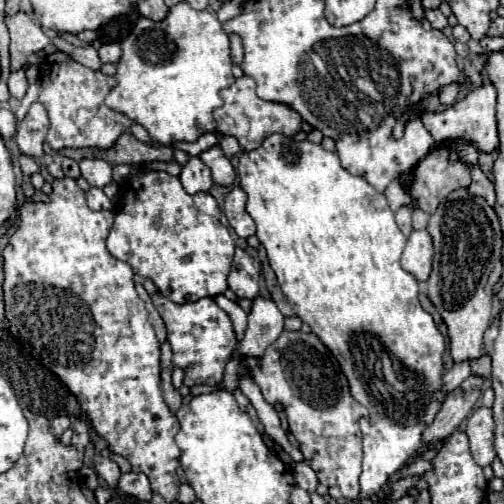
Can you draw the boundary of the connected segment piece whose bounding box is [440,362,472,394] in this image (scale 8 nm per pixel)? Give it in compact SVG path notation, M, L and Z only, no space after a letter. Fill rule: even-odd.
M462 362L462 364L454 364L452 370L444 372L442 380L444 380L444 386L440 390L444 390L444 394L450 394L454 388L458 388L468 376L470 376L470 364L468 362Z

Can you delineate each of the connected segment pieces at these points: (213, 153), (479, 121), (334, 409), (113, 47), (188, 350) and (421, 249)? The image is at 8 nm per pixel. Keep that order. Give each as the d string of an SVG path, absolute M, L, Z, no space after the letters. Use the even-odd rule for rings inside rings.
M212 146L208 150L204 150L200 156L198 156L212 172L212 178L214 178L214 184L220 184L220 186L230 186L236 178L236 172L230 164L230 160L222 154L220 146Z
M482 84L480 88L470 90L462 100L452 104L440 114L428 114L424 112L422 122L430 136L436 140L436 144L448 140L448 138L468 138L474 146L478 146L482 152L492 152L498 146L498 134L496 134L496 88L492 84Z
M284 330L280 338L266 348L262 360L244 358L242 364L250 368L266 402L282 404L290 432L300 444L304 462L316 472L318 482L324 486L338 486L344 498L356 500L362 462L360 418L368 418L368 410L352 398L336 358L320 338L312 332Z
M104 44L104 46L98 50L98 56L100 56L100 62L102 62L102 64L108 64L108 62L116 64L116 62L120 60L120 54L122 54L120 44Z
M160 294L152 296L154 306L158 308L166 330L168 342L172 346L172 362L174 366L186 368L186 386L194 384L218 384L224 374L224 366L230 360L230 352L234 352L234 330L228 314L216 304L214 298L202 298L190 304L174 304ZM190 368L190 370L188 370Z
M414 230L408 238L408 244L402 254L402 266L408 270L418 282L426 282L432 270L432 238L426 230Z

